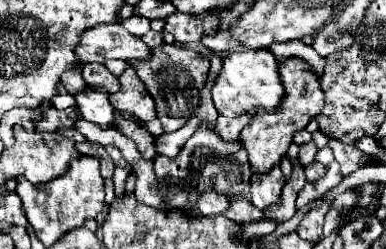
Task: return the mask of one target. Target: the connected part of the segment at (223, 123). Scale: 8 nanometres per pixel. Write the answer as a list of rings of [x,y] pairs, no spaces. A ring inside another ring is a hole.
[[[219,116],[219,118],[217,118],[217,128],[215,128],[215,132],[217,132],[223,140],[227,140],[227,142],[237,140],[239,134],[241,134],[241,128],[245,128],[245,124],[249,124],[249,120],[251,120],[251,116],[237,116],[237,118]]]

